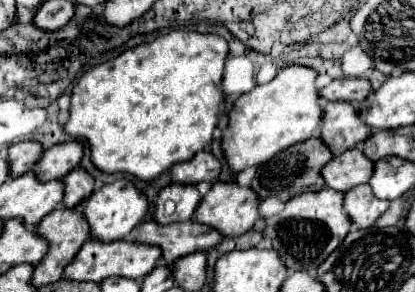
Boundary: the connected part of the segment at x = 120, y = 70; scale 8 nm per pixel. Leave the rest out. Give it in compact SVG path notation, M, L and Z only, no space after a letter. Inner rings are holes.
M174 29L170 33L164 33L156 37L150 43L142 43L138 47L126 49L120 53L116 59L100 63L92 69L88 69L78 85L72 89L72 107L70 107L70 119L64 125L66 133L74 139L86 139L90 143L90 153L92 153L92 163L102 169L104 173L130 173L142 181L154 181L160 173L168 171L172 165L180 161L190 161L198 151L204 151L212 139L214 139L214 129L220 123L220 103L224 101L224 91L222 91L222 75L224 75L224 63L228 57L228 43L224 38L214 34L202 34L190 29Z

